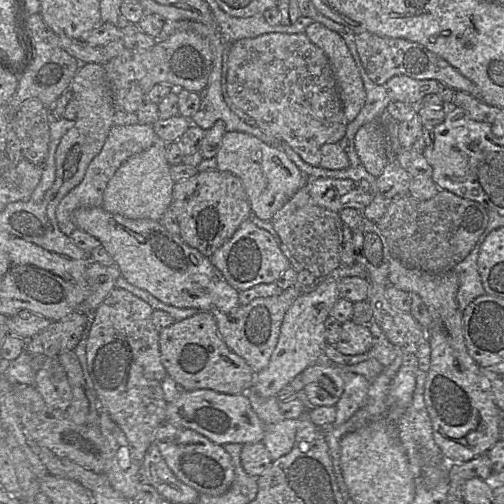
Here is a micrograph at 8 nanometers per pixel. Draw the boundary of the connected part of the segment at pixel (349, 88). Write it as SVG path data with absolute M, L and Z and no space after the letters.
M318 22L305 29L306 36L326 54L336 80L344 116L353 121L366 101L362 77L344 39L336 32Z

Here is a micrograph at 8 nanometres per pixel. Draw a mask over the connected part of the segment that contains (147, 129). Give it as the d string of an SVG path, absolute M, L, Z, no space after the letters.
M149 124L113 125L108 133L106 142L101 152L89 164L85 177L79 185L68 192L60 201L56 210L56 219L60 230L67 236L77 229L71 221L71 213L80 207L101 206L103 192L108 181L119 167L131 156L149 149L161 140Z

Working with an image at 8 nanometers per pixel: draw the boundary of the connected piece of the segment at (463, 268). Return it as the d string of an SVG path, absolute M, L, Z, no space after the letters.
M480 237L469 255L454 267L459 278L456 299L461 311L474 299L486 293L477 265L480 247L484 240L483 237Z

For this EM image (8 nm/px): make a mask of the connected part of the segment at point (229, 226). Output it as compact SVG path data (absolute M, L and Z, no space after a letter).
M218 169L198 172L188 179L175 182L170 208L179 223L179 235L183 241L206 257L210 257L231 238L241 223L252 215L241 180L228 171Z

